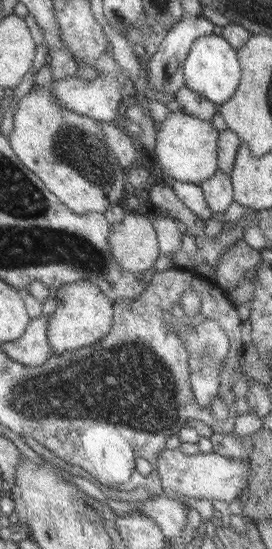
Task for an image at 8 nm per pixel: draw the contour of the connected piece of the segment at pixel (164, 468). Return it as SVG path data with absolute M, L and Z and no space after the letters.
M179 449L161 450L155 456L153 470L159 477L162 494L170 499L177 499L186 506L186 498L195 500L221 500L229 503L237 499L237 494L245 488L247 465L243 461L211 453L183 454Z

